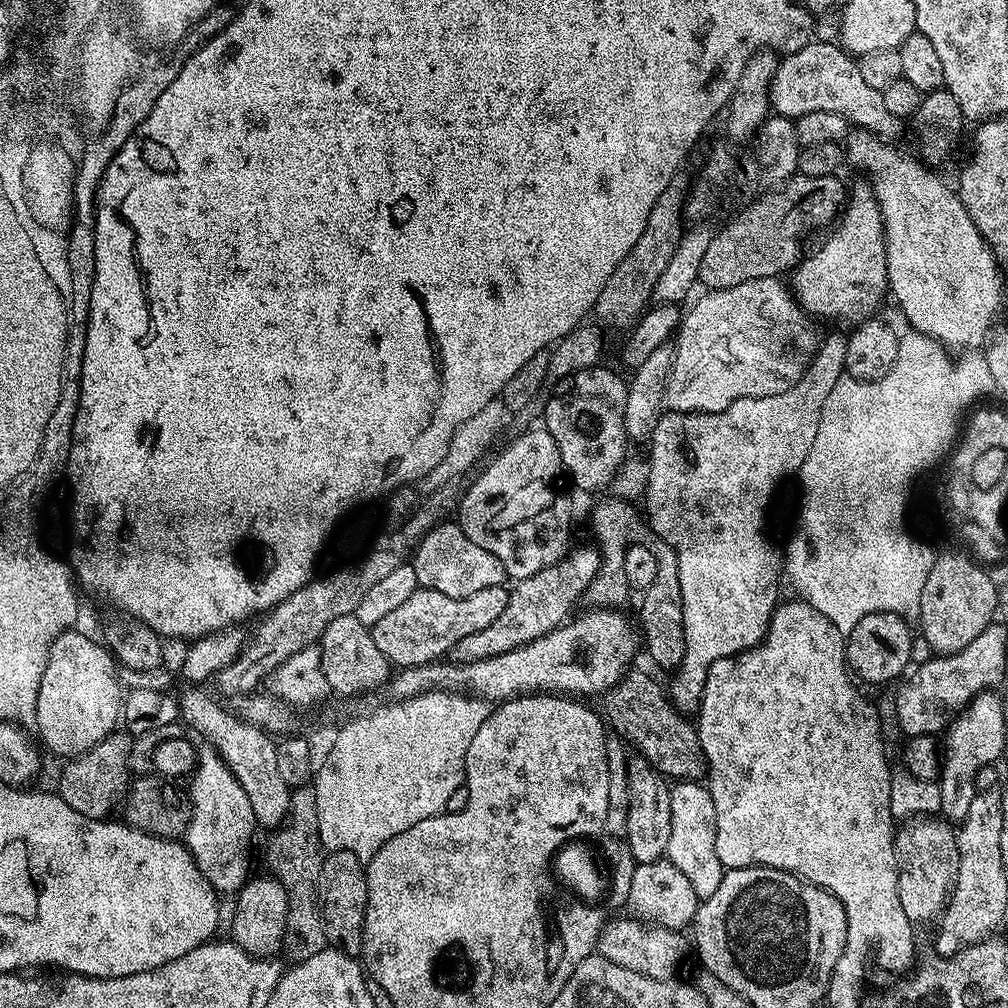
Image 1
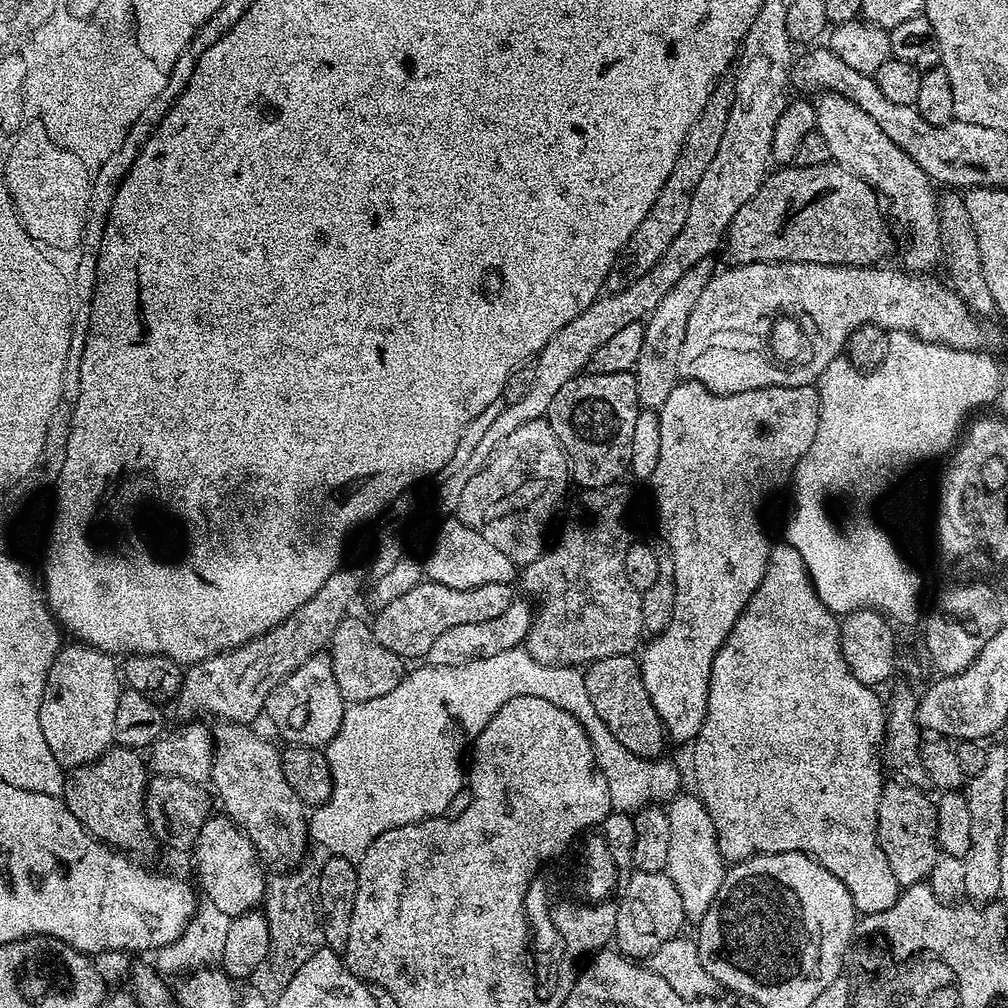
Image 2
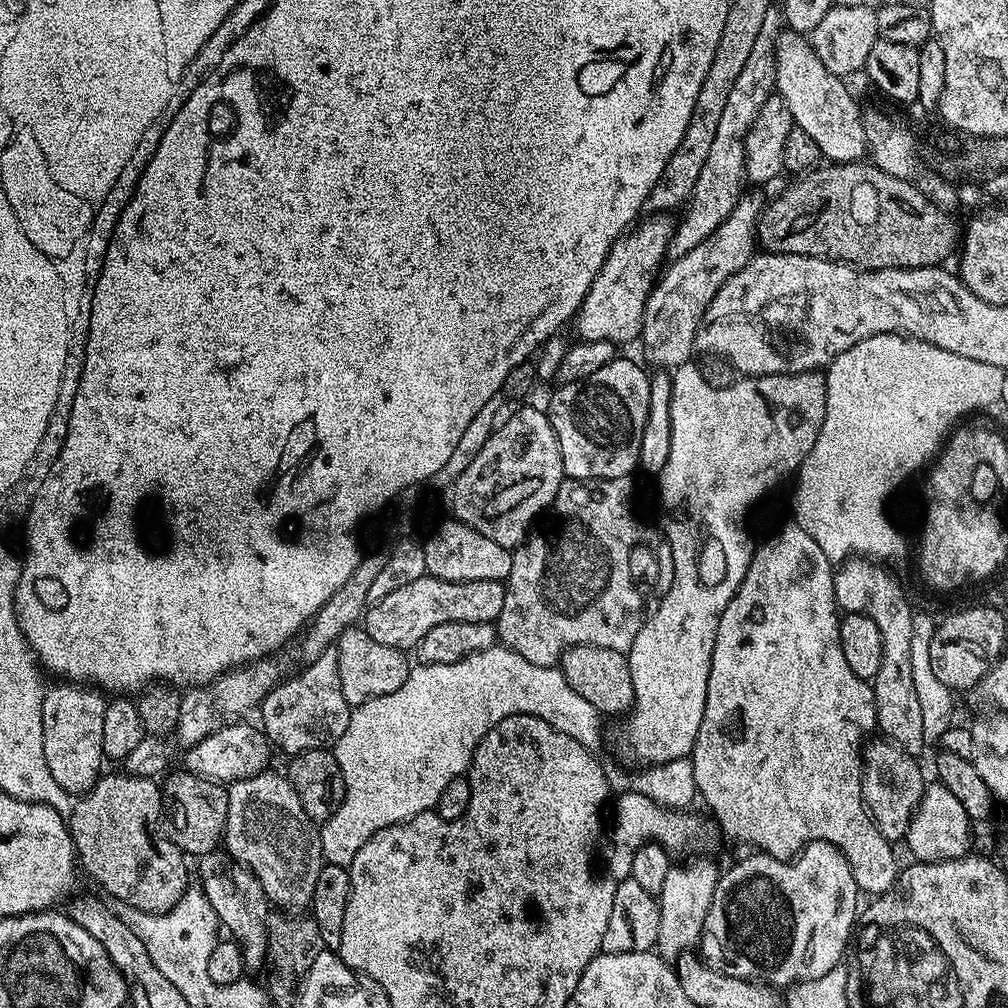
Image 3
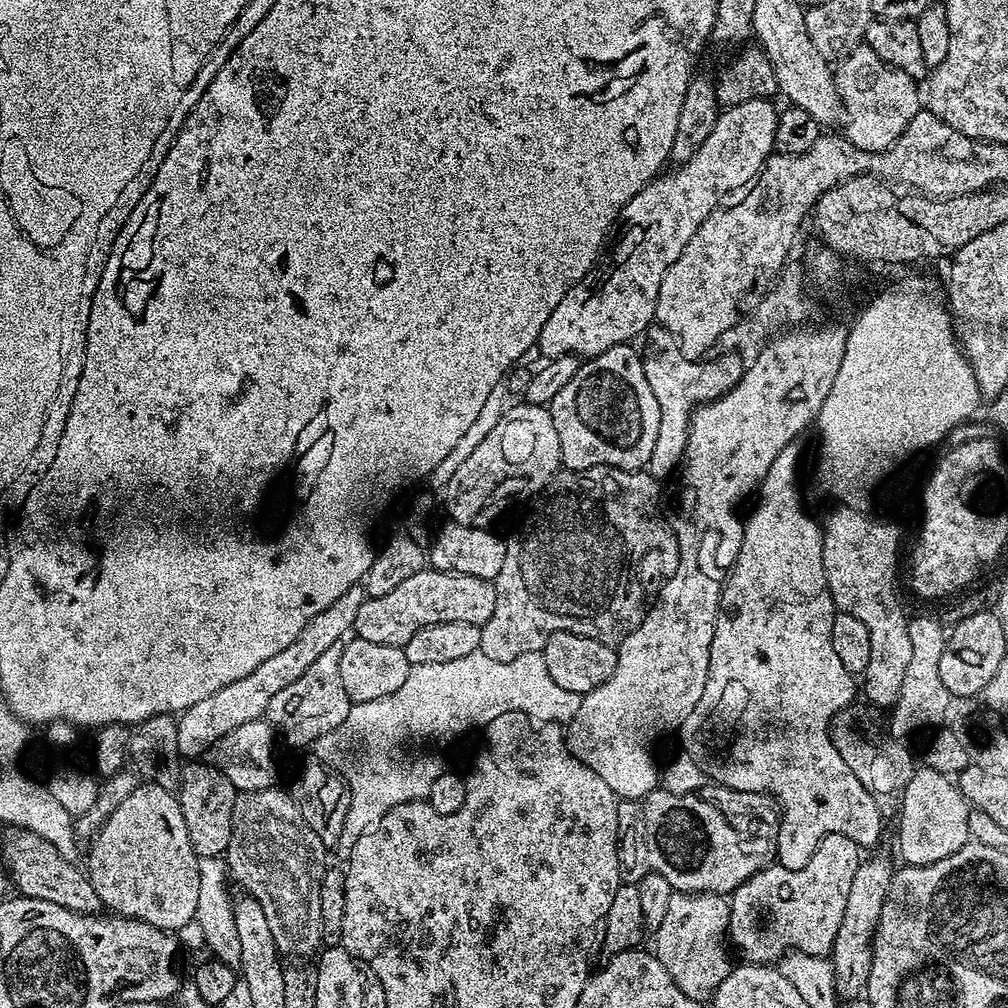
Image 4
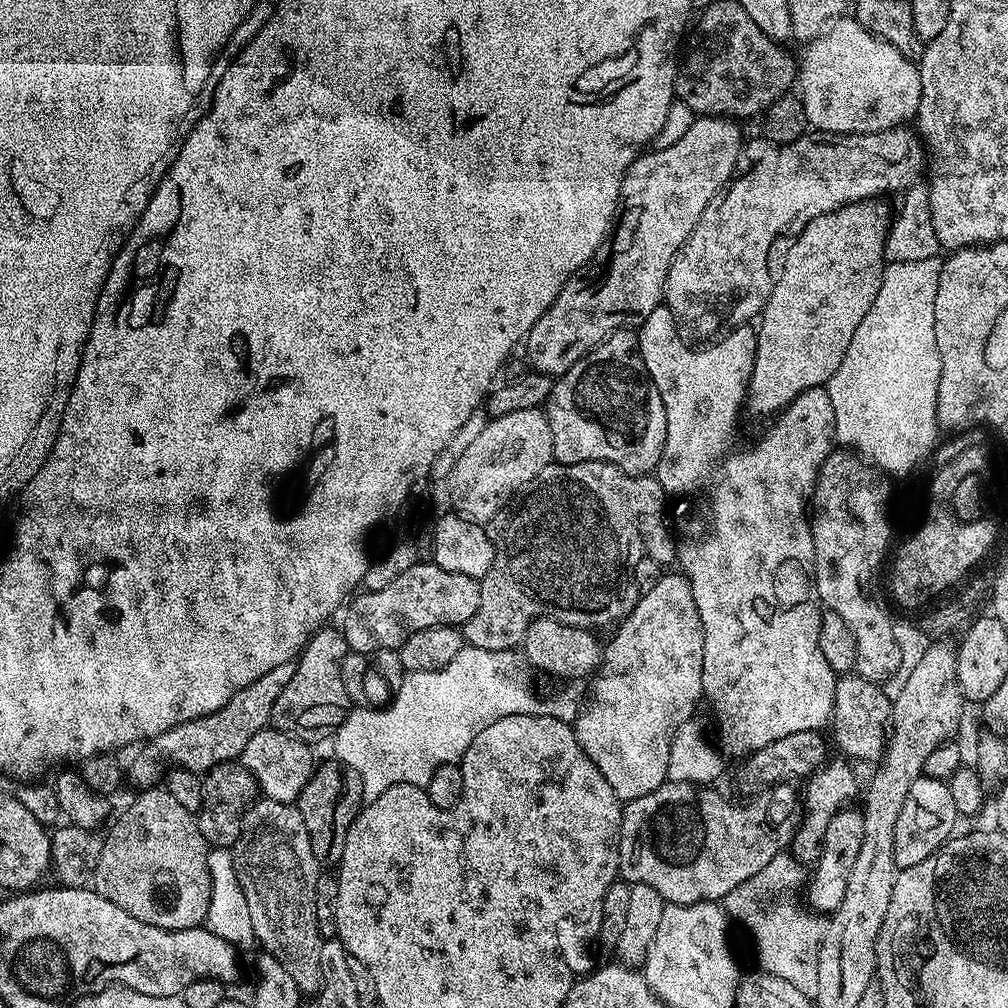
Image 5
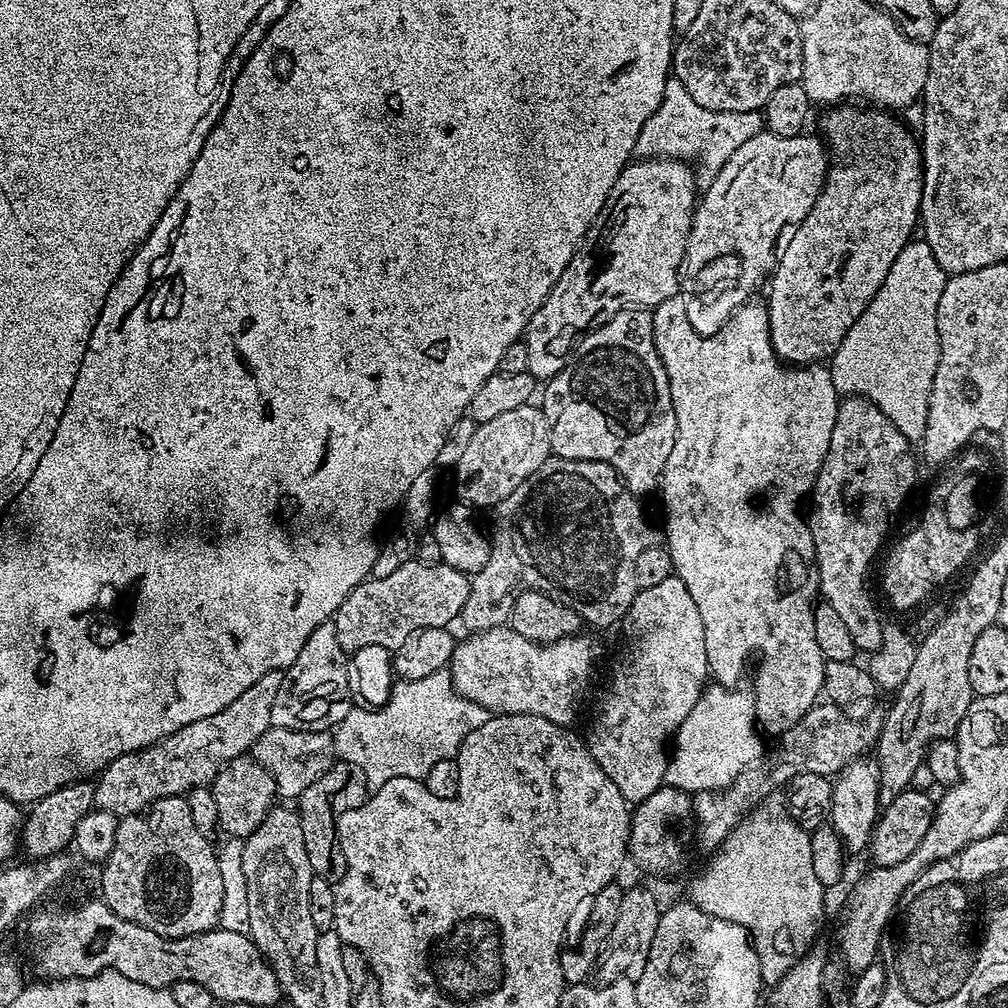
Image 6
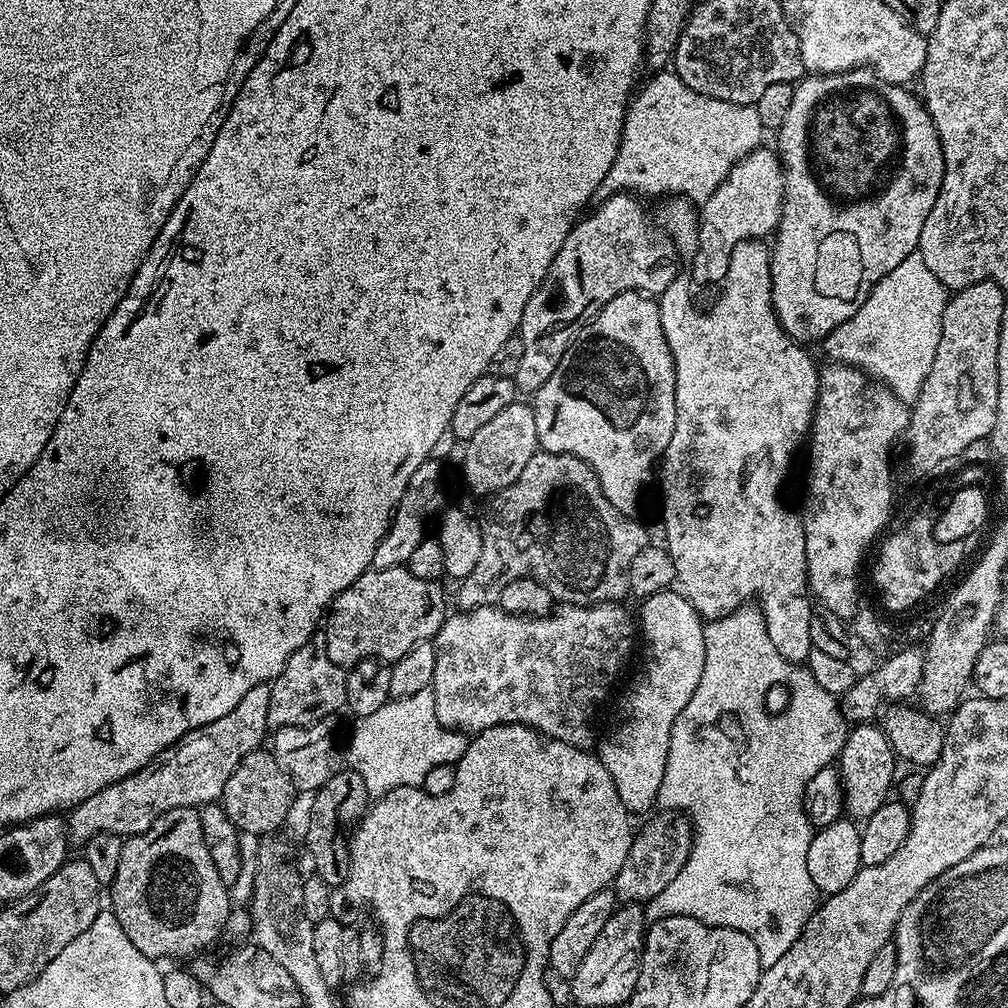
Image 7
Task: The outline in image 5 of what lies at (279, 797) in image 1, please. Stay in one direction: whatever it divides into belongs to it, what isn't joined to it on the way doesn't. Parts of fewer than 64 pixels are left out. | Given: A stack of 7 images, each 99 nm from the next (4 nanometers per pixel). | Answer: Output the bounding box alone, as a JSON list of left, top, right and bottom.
[231,798,322,993]

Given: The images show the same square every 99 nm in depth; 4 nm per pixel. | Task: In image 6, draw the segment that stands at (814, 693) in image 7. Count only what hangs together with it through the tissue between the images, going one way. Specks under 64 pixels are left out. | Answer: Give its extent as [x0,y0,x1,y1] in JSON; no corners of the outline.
[664,714,826,986]

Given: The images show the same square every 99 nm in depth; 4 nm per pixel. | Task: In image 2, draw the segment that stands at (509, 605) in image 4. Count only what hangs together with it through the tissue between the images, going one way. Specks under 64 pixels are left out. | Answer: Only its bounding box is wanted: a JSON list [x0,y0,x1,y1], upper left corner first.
[518,522,645,666]

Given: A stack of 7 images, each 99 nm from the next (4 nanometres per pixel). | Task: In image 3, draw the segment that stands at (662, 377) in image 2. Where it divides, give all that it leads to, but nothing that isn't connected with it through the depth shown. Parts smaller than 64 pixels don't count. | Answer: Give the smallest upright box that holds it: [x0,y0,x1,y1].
[642,198,762,370]

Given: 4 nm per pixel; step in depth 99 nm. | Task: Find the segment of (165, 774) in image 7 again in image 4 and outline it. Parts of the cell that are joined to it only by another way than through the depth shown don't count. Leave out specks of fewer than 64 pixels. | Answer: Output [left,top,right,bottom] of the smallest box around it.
[178,583,366,758]

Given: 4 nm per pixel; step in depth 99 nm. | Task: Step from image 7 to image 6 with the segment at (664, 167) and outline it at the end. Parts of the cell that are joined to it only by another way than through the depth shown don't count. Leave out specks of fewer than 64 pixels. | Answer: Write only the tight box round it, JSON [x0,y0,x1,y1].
[634,78,764,187]

